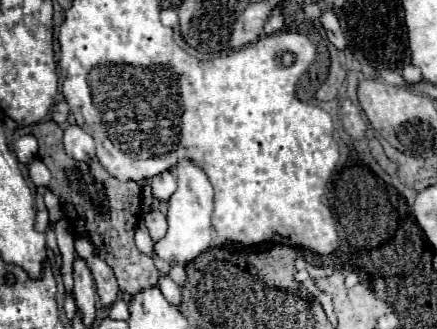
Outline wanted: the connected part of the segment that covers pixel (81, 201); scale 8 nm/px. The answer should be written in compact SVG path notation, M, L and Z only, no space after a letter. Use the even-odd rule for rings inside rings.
M43 121L37 123L31 131L35 139L39 141L39 157L51 171L51 183L49 189L61 199L65 205L65 215L69 217L73 229L77 233L87 231L91 235L91 241L95 243L95 249L99 251L99 257L107 261L115 275L119 289L123 293L139 293L147 287L157 285L159 271L151 257L139 253L135 247L135 223L137 215L141 213L141 189L135 181L121 183L119 179L111 177L107 169L99 163L97 157L91 161L75 161L71 159L63 149L63 129L55 121Z

